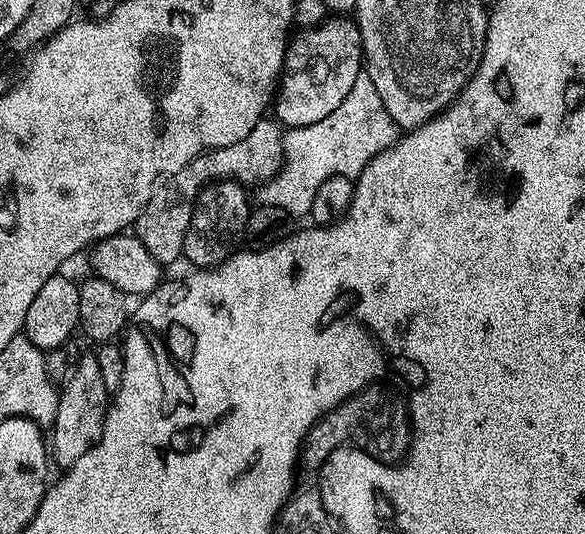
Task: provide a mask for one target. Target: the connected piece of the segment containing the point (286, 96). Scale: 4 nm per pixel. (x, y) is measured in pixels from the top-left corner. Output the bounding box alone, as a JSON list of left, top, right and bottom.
[274,17,363,128]

